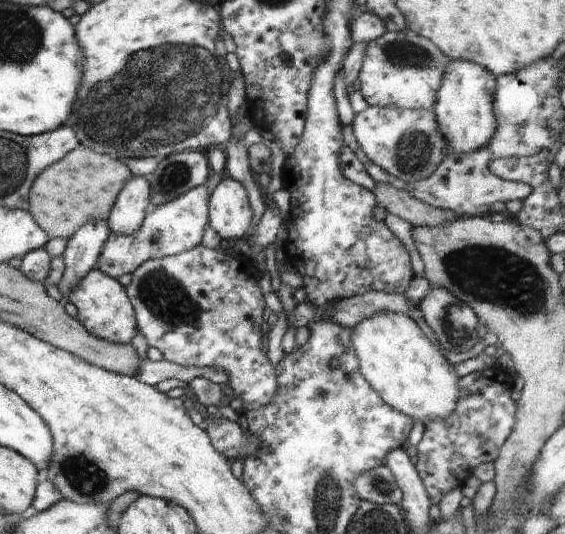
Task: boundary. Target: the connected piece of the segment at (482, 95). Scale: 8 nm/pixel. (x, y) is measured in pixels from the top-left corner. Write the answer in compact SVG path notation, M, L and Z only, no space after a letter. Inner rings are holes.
M452 60L448 62L446 72L441 74L441 82L438 100L433 109L437 116L438 128L450 144L451 152L466 156L484 148L498 128L493 106L496 92L495 76L474 62Z

